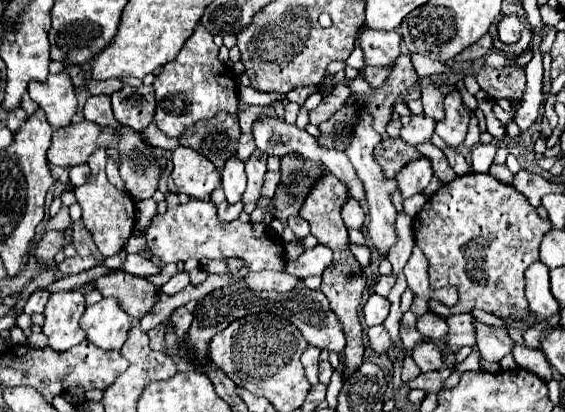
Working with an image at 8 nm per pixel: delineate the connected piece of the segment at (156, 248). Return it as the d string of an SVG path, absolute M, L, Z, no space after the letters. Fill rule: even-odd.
M192 198L186 204L178 204L168 208L164 214L156 214L150 228L146 230L146 244L154 256L158 256L164 264L170 262L186 262L188 258L208 258L208 260L228 260L240 258L246 266L238 272L232 272L234 278L244 278L248 272L260 270L284 270L286 252L280 236L268 224L252 224L252 222L220 222L216 214L216 206L212 200L196 200Z

